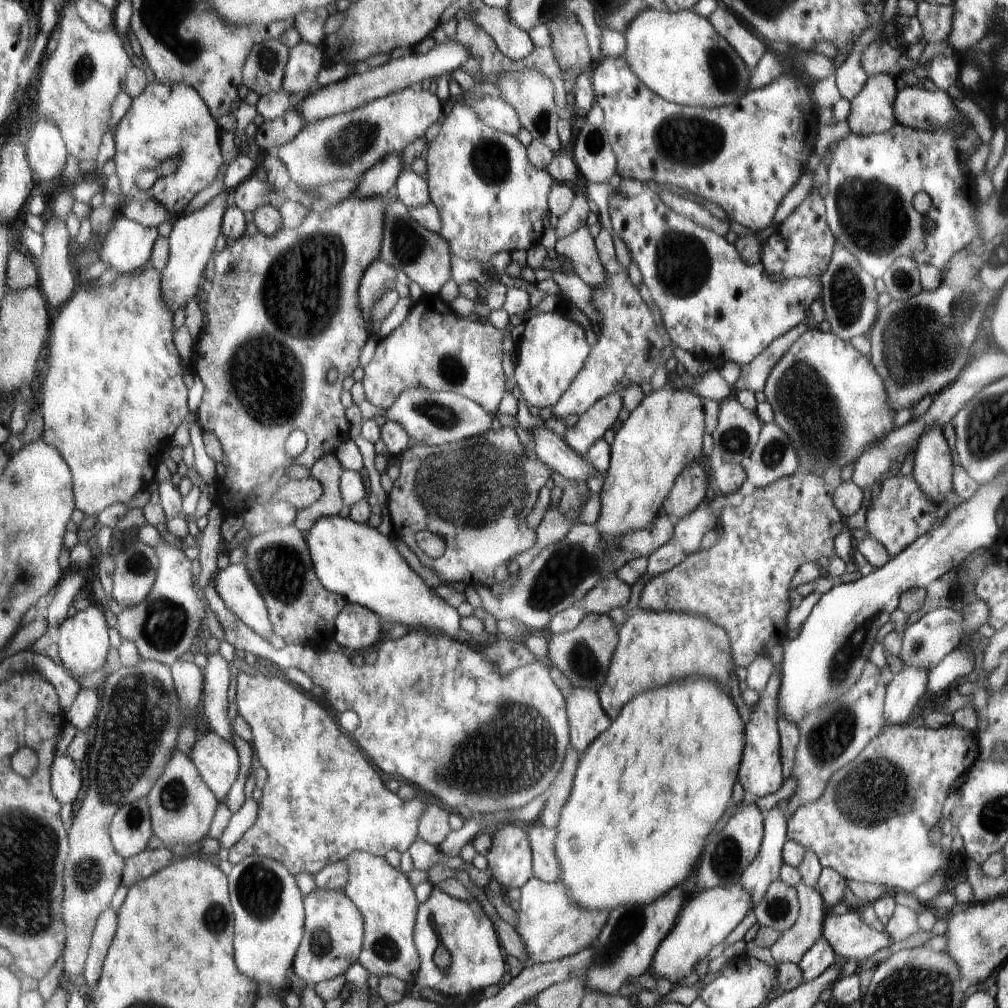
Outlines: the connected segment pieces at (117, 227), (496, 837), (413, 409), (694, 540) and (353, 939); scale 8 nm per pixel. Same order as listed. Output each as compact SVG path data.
M118 212L110 236L104 242L102 248L102 260L108 262L108 269L114 268L120 274L132 274L132 272L140 272L140 270L151 267L153 251L156 242L160 239L160 232L157 227L148 227L140 222L136 222L126 215Z
M510 823L502 825L491 831L492 848L488 852L488 867L492 871L492 879L496 880L502 888L502 893L510 889L522 889L532 879L532 856L530 854L529 836L518 826L510 826Z
M415 387L399 396L384 417L387 421L399 423L415 443L437 446L461 443L472 436L483 435L490 431L492 422L492 415L484 412L476 401L462 397L456 392L426 391Z
M712 503L703 506L703 508L698 508L697 511L692 512L686 519L683 519L676 524L673 528L673 539L671 539L665 546L658 548L658 551L654 552L648 558L646 574L649 574L650 577L654 577L658 574L667 572L680 564L684 558L700 551L704 535L711 530L716 530L716 528L718 528L718 518L715 517L711 508Z
M316 889L304 898L306 906L306 932L302 938L301 948L297 949L294 958L294 971L305 983L315 986L336 976L345 975L355 963L359 963L364 947L365 920L362 912L353 904L348 894L339 891Z

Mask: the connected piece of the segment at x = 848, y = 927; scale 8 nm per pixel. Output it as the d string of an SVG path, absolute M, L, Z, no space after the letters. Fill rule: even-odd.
M850 908L842 916L825 916L822 937L836 956L844 960L856 959L859 963L874 956L881 948L893 944L883 930L869 928L861 920L860 911L856 908Z

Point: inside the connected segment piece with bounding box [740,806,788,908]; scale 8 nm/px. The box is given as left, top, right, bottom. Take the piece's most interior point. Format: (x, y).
(757, 878)

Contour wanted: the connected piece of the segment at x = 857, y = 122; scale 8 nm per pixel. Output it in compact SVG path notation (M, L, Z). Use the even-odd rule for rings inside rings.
M888 74L867 76L867 84L862 91L850 101L848 116L850 133L854 135L872 135L890 131L896 122L893 112L896 104L896 78Z

